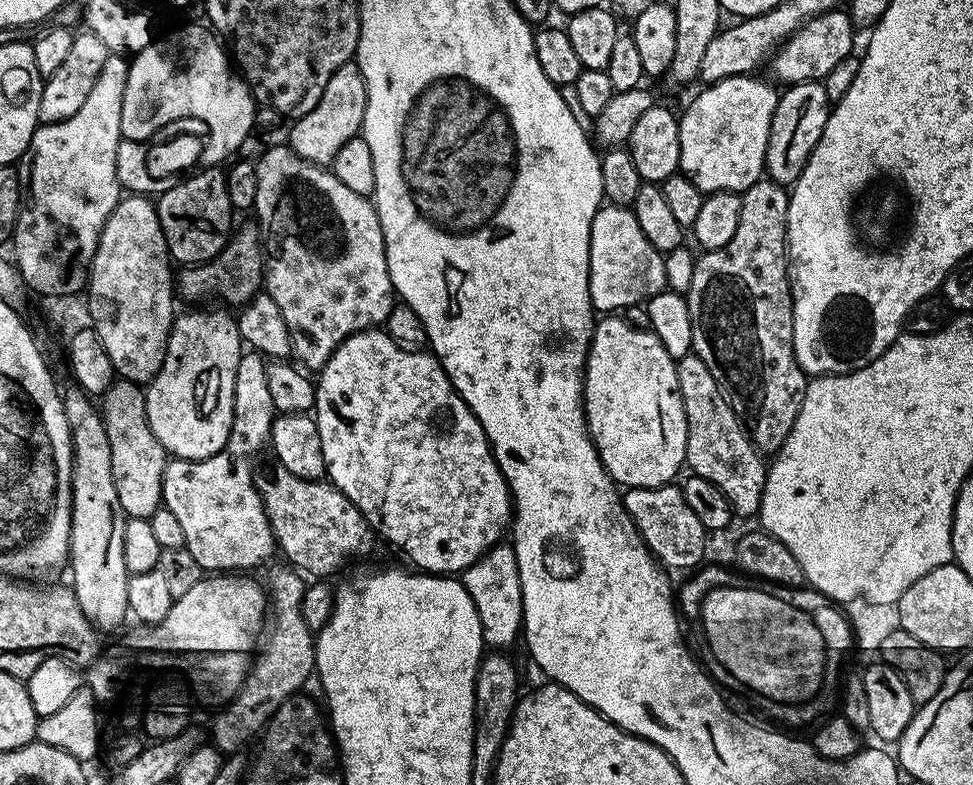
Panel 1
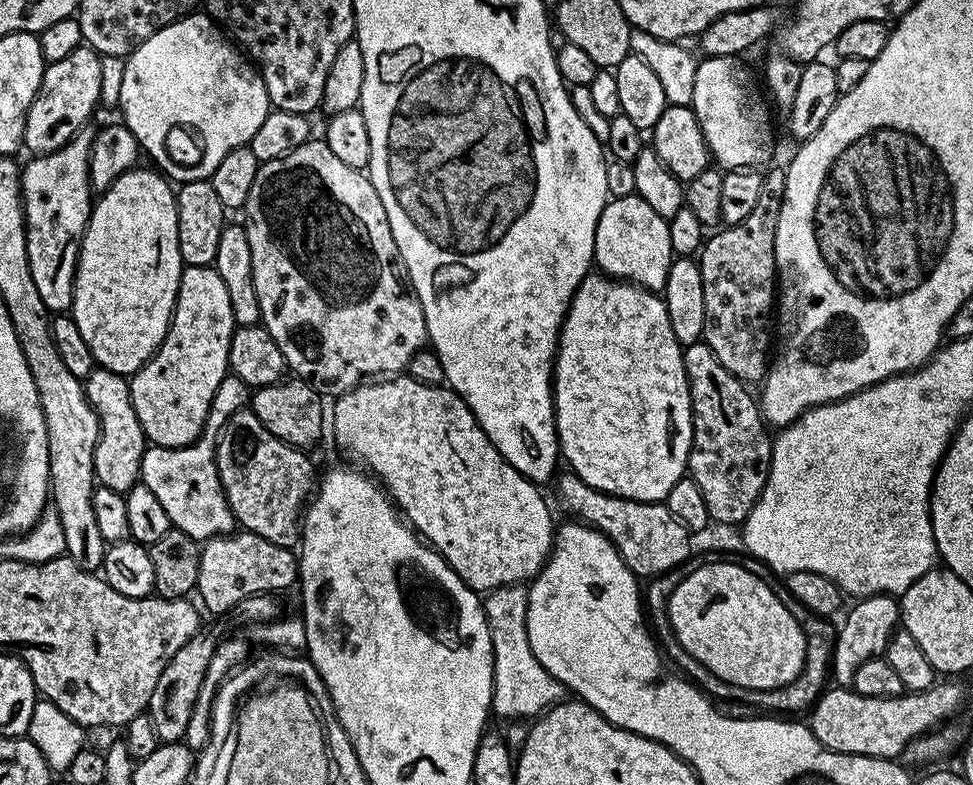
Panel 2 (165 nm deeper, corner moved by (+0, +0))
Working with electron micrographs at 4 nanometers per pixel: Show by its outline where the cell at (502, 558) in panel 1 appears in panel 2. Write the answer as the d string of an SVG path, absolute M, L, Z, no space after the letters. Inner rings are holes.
M507 584L492 589L483 597L482 603L492 643L491 711L512 720L520 720L523 716L539 717L553 704L565 699L566 689L548 673L542 662L538 662L538 658L534 658L534 650L530 650L526 630L528 589L524 584Z

